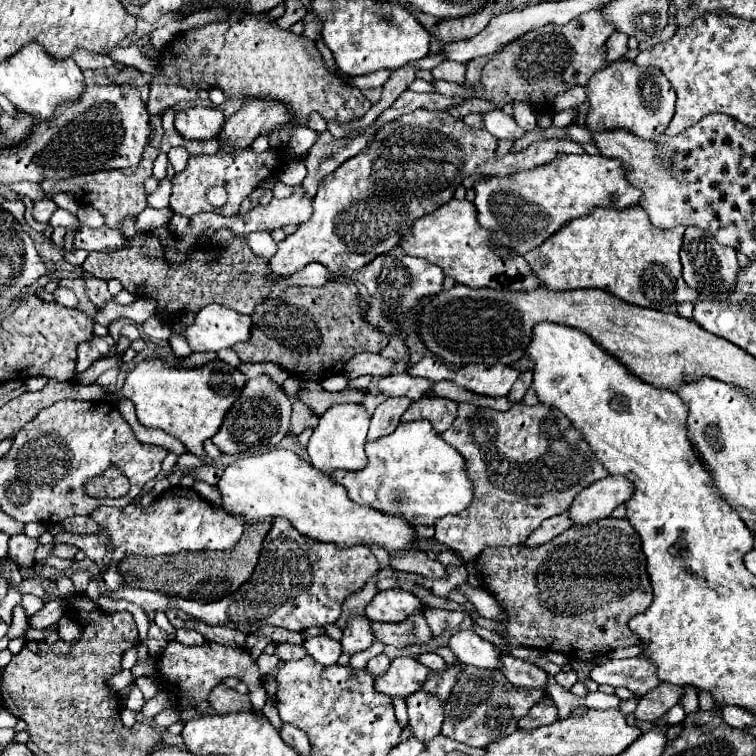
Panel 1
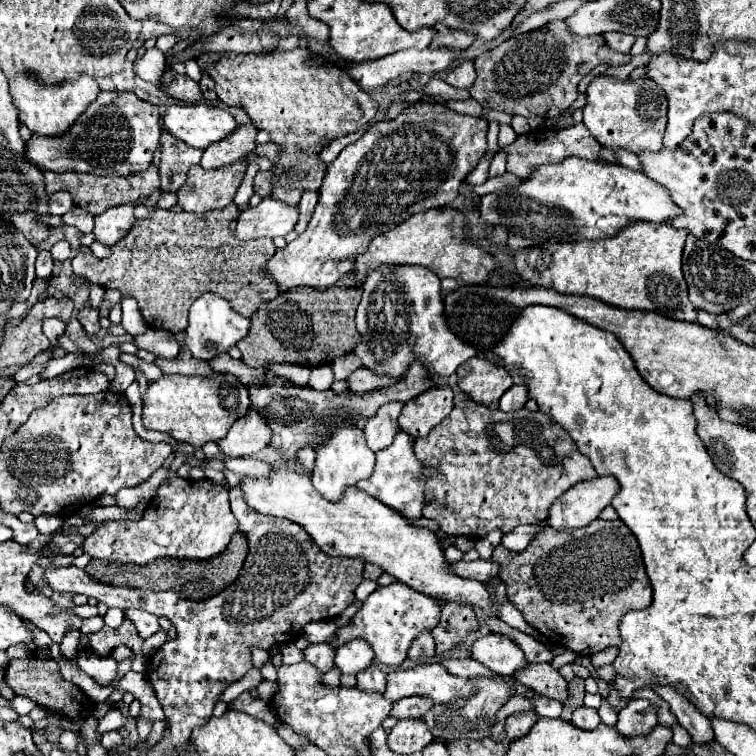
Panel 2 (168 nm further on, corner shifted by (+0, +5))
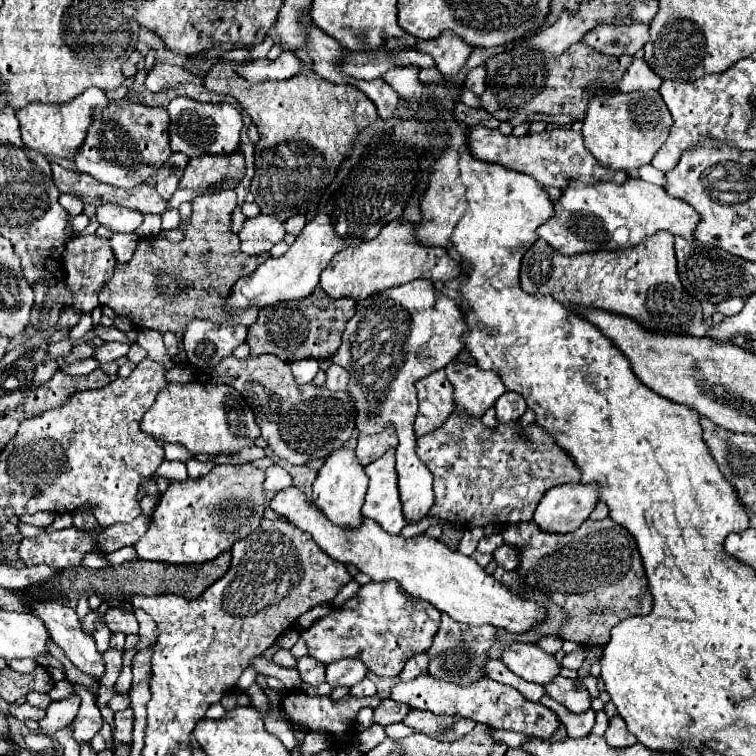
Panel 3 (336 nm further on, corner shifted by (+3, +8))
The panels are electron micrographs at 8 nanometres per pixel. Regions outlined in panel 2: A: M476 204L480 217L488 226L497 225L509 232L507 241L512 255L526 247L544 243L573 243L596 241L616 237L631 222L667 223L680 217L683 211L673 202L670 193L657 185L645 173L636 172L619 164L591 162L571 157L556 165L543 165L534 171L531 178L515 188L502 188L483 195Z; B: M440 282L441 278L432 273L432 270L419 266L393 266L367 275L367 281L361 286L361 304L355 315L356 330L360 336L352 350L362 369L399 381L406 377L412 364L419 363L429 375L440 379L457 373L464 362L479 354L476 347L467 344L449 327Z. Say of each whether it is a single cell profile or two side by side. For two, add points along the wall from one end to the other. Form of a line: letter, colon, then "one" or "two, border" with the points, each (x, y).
A: one
B: one

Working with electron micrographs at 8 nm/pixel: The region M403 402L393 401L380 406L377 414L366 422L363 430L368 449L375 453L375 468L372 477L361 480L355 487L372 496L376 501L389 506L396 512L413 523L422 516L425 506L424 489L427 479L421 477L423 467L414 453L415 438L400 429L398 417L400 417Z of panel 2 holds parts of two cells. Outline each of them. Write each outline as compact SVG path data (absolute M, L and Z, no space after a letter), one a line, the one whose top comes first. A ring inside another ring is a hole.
M393 401L380 406L377 414L372 416L366 422L363 430L364 438L368 449L373 453L380 452L384 448L388 448L390 443L394 441L396 434L400 429L398 417L400 417L403 402Z
M399 430L388 448L375 453L375 468L372 477L361 480L355 487L372 496L376 501L389 506L389 509L396 512L413 523L422 516L422 509L425 506L424 489L427 486L427 479L421 477L423 467L414 453L415 438L407 432Z

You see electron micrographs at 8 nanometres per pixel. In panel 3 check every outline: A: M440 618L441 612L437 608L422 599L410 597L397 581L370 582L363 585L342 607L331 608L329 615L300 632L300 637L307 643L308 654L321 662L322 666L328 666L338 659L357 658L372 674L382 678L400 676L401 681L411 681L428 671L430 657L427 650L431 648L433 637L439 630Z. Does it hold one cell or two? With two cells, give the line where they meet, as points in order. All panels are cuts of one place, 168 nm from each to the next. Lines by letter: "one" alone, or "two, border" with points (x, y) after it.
A: two, border (426, 651), (413, 654), (404, 663), (399, 673), (400, 675)

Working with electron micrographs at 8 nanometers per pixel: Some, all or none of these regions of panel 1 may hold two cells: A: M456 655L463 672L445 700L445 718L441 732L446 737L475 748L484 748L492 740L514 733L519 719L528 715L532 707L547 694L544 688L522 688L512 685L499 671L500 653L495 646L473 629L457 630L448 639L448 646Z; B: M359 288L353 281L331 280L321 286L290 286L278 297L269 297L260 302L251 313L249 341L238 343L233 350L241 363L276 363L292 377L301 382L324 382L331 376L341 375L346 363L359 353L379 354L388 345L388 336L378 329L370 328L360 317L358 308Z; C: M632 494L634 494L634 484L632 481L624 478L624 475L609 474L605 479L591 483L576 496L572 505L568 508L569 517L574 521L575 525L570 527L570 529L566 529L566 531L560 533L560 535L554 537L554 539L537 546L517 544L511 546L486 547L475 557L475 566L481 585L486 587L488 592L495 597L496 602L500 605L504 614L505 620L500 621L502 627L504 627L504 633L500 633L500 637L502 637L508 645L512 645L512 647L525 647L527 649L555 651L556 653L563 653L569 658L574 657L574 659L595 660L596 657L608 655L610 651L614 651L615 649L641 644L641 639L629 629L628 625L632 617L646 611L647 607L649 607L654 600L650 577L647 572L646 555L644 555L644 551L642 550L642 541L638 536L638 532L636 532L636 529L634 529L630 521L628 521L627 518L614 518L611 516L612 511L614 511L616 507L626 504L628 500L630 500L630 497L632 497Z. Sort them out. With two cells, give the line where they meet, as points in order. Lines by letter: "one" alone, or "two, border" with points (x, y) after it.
A: two, border (461, 664), (480, 666), (498, 670)
B: one
C: two, border (611, 516), (592, 520), (586, 524), (575, 524)

